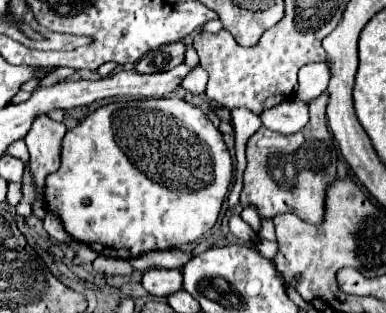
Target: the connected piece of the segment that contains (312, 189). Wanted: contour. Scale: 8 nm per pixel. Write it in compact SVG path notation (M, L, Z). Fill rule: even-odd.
M328 93L312 99L310 121L304 131L294 135L280 135L268 127L260 127L250 139L246 149L248 165L244 169L244 187L240 195L242 207L256 207L262 219L272 219L278 213L296 213L308 223L320 223L324 217L326 187L336 179L338 151L326 125Z

